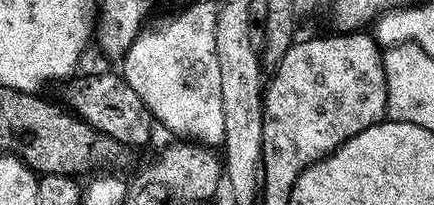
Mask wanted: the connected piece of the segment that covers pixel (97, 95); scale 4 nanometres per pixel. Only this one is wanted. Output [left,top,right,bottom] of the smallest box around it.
[69,73,153,147]

